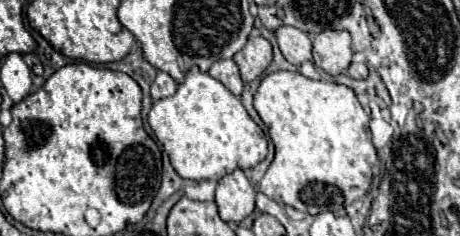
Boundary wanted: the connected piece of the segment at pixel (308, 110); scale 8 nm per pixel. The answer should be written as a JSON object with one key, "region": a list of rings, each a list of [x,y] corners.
{"region":[[[272,72],[262,78],[254,94],[254,108],[276,146],[276,156],[258,184],[260,192],[268,198],[314,216],[324,210],[348,206],[368,192],[372,166],[378,158],[370,134],[370,116],[364,112],[352,88],[334,82],[310,80],[300,72]]]}

